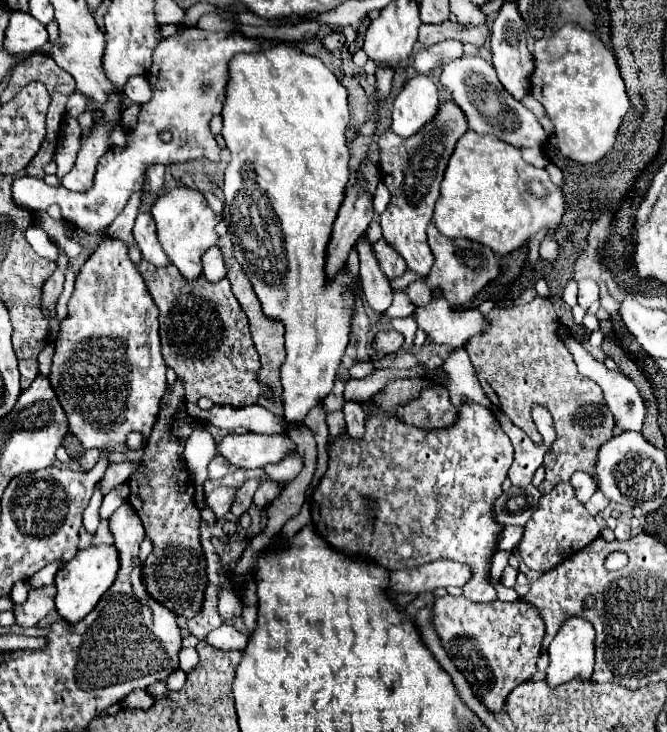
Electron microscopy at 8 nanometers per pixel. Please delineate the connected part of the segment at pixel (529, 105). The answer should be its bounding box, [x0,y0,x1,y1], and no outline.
[522,95,546,119]

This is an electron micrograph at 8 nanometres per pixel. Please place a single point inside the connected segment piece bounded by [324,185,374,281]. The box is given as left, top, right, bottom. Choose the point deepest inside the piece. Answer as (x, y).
(355, 215)

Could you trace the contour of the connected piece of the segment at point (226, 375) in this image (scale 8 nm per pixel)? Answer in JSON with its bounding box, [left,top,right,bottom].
[140,261,270,407]

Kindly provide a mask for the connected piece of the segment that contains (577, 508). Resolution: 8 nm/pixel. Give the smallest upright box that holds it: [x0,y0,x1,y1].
[518,483,600,573]

